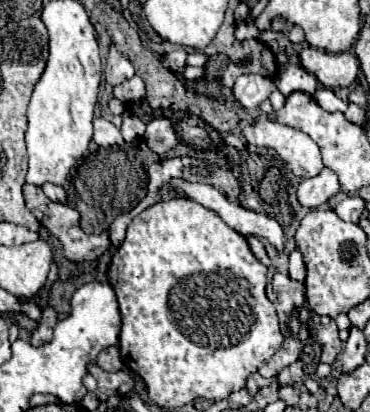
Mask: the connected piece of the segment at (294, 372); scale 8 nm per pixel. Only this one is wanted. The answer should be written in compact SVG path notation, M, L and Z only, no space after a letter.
M297 360L297 364L291 364L277 376L277 382L279 382L279 386L293 386L293 384L301 382L301 378L303 378L303 368L301 368L301 362Z

